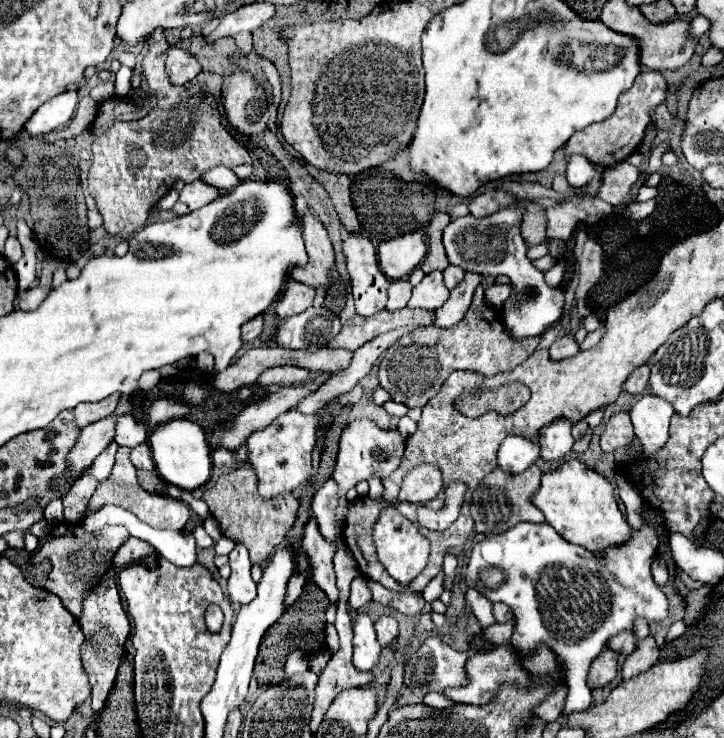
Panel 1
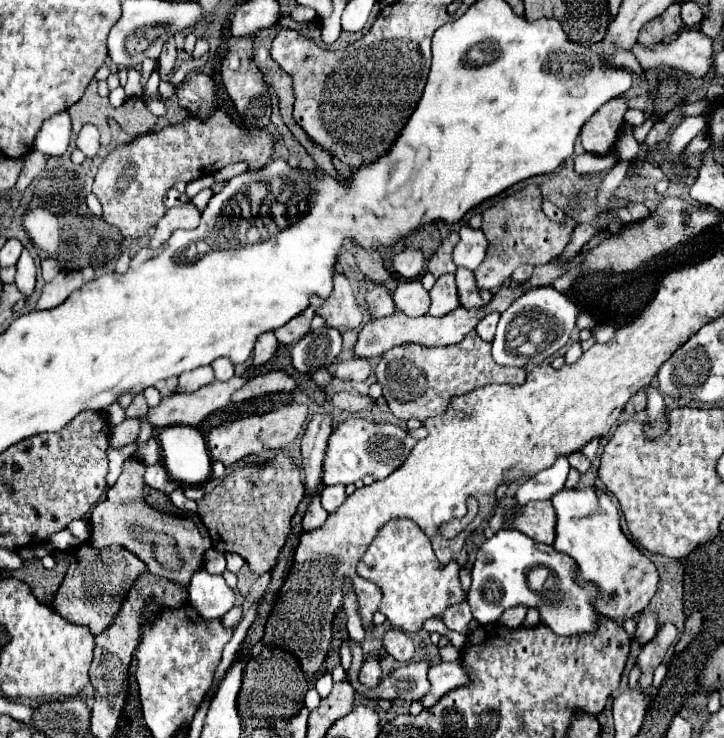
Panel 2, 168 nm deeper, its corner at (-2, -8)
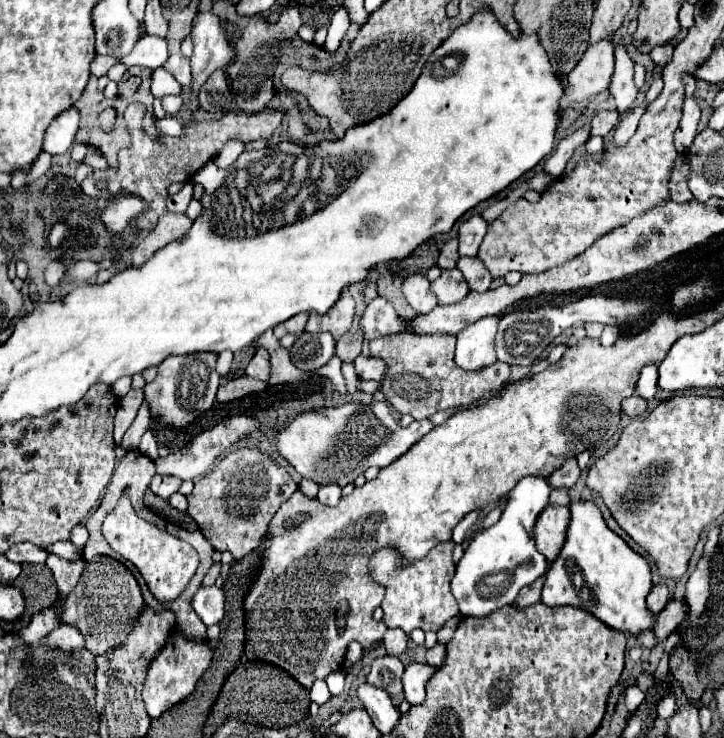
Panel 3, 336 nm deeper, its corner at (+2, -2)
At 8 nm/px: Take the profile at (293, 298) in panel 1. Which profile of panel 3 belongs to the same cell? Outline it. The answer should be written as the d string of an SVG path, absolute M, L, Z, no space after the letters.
M296 314L296 316L292 316L288 322L282 322L280 326L276 326L274 328L274 336L280 340L282 336L286 336L288 332L292 332L292 334L302 334L304 332L304 326L306 326L306 320L308 320L308 314Z

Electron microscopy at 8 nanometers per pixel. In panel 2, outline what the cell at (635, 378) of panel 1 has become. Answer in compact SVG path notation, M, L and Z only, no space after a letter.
M640 390L640 392L636 392L636 394L628 400L626 412L642 412L644 408L646 408L646 392Z

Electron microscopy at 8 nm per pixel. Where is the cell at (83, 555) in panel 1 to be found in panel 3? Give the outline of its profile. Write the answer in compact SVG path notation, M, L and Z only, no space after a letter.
M98 556L96 560L86 562L76 590L62 602L62 618L66 624L80 630L86 640L86 648L98 656L124 646L126 636L142 614L142 606L142 592L132 572L114 558Z

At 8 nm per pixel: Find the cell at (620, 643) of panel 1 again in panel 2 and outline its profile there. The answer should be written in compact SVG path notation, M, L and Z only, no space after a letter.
M642 614L638 618L638 624L636 624L636 634L632 638L632 644L638 644L638 646L644 646L646 642L650 642L654 638L658 630L658 624L656 624L656 614Z

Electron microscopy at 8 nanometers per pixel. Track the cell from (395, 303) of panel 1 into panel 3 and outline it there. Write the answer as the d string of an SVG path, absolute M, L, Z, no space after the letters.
M412 274L404 280L404 298L418 314L428 314L434 310L436 294L430 290L430 282L424 274Z

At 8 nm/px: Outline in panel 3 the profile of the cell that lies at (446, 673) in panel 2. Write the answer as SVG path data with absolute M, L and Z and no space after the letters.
M410 662L402 674L402 686L404 686L404 698L414 706L424 702L424 686L428 678L434 674L436 668L428 664Z

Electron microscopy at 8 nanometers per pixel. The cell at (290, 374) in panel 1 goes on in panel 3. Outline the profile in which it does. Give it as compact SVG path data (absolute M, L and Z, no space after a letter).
M240 376L240 378L234 378L234 380L228 380L220 386L218 390L218 402L232 402L232 400L238 400L238 398L244 398L248 394L254 394L254 392L262 392L266 390L266 384L260 382L260 380L254 380L254 378L248 378L248 376Z

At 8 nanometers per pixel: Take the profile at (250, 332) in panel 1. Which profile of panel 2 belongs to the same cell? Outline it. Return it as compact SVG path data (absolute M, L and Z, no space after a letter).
M272 332L260 334L258 340L256 340L256 344L254 344L254 364L256 366L266 364L274 356L276 346L278 346L278 342L276 342L276 336Z

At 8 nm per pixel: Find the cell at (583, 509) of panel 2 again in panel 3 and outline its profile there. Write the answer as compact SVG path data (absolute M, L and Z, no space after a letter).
M594 502L570 504L570 526L566 544L546 574L542 602L548 606L576 606L618 632L638 636L652 630L656 616L646 606L646 596L652 590L650 564L636 554L618 534L614 534Z

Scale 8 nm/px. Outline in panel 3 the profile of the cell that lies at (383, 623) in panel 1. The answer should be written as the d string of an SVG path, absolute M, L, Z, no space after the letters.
M400 628L396 630L388 630L384 634L384 646L386 646L386 652L392 654L392 656L400 656L408 650L408 634Z

